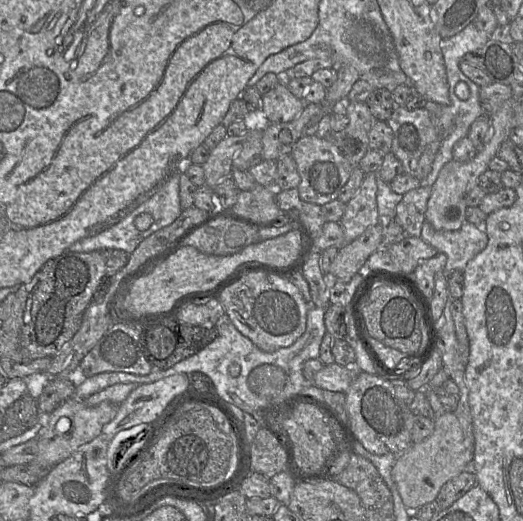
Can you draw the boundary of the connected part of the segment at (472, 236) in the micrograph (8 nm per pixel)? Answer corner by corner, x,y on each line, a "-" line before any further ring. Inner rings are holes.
429,222
422,226
421,239
447,256
444,273
462,271
467,263
483,251
488,244
488,236
483,227
464,222
455,231
437,231

